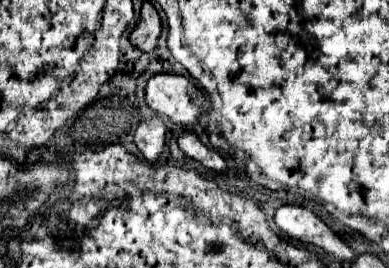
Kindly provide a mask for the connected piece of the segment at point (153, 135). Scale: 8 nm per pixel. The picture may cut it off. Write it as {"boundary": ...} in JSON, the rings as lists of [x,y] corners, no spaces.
{"boundary":[[[148,118],[148,120],[142,120],[136,128],[136,134],[134,134],[134,144],[138,146],[138,150],[144,154],[144,158],[148,162],[156,162],[158,154],[162,152],[164,148],[164,134],[166,134],[166,126],[160,118]]]}

